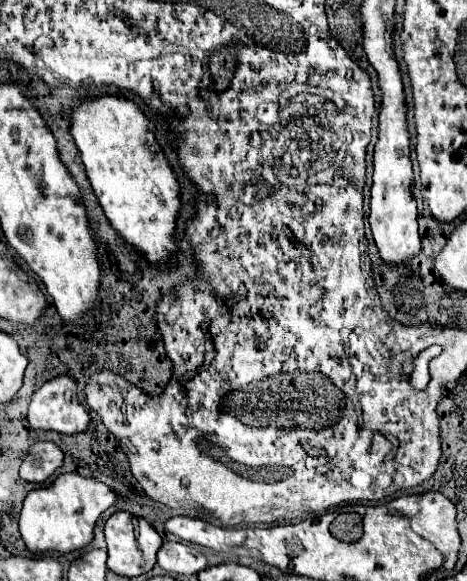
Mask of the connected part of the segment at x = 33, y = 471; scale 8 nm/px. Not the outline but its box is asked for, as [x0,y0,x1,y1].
[21,441,63,483]

